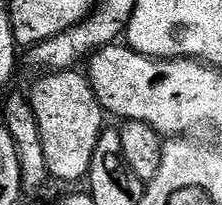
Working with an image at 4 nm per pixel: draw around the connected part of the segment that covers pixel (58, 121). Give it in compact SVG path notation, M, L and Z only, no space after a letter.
M76 70L45 73L32 88L29 103L35 112L49 175L64 182L82 181L89 175L105 129L106 113L89 79Z

